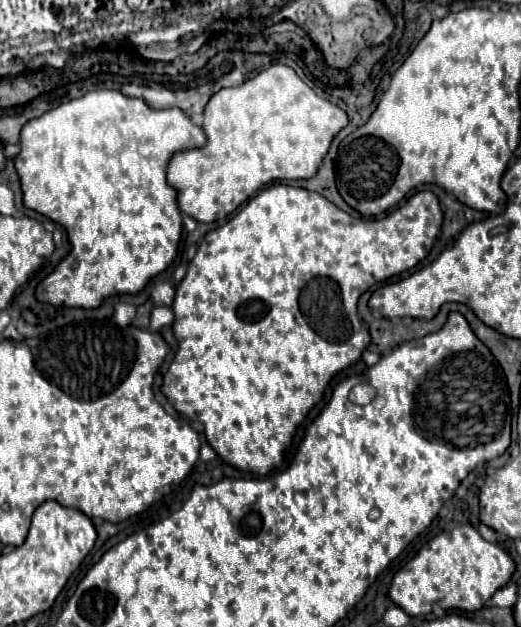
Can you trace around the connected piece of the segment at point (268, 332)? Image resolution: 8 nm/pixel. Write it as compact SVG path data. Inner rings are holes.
M274 184L266 190L262 190L234 218L230 218L224 226L208 232L202 238L198 252L188 266L186 278L180 282L180 286L176 290L176 298L172 302L176 322L174 322L172 330L174 330L174 336L178 340L178 352L176 352L176 358L170 362L168 372L164 374L164 384L162 384L164 396L174 404L174 408L180 414L188 416L190 420L198 420L204 424L208 444L230 466L236 466L240 470L246 470L246 472L252 472L258 476L266 476L272 470L280 468L284 464L286 452L294 440L298 426L304 422L308 412L318 402L322 402L324 392L330 386L332 378L336 374L340 374L342 370L350 368L352 364L356 364L362 358L362 352L366 350L366 346L370 344L370 332L358 316L360 294L364 294L370 286L386 282L388 278L398 276L402 272L408 272L418 262L422 262L430 254L430 250L432 250L432 246L440 234L442 220L444 220L444 214L442 214L440 202L430 190L416 192L398 210L386 214L384 218L376 218L376 220L352 218L350 214L346 214L344 210L340 210L338 206L328 202L324 196L310 192L310 190L304 190L304 188Z

